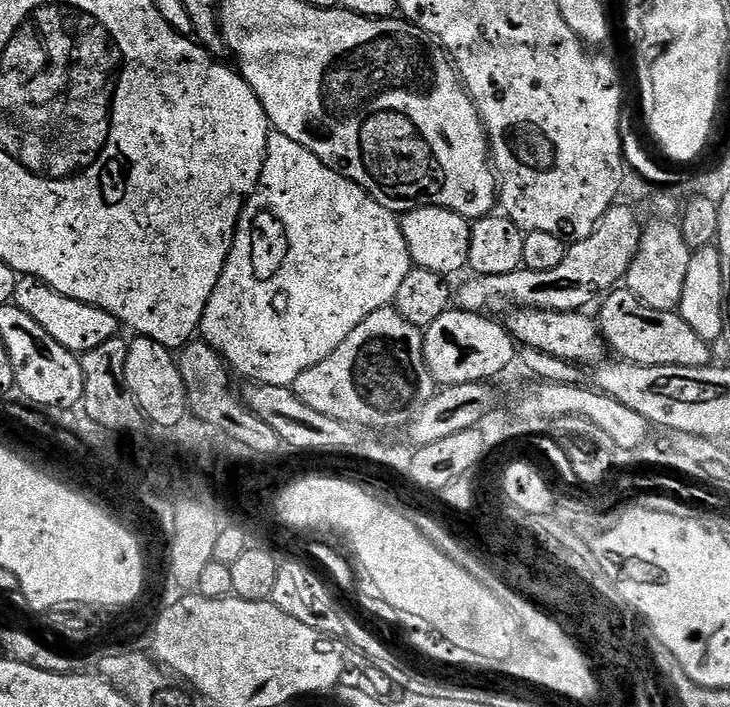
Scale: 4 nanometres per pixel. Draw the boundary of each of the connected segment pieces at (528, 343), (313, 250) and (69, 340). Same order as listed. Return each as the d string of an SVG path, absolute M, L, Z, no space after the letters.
M513 307L506 319L506 327L517 345L525 349L538 349L567 362L587 366L598 366L605 361L608 354L607 341L600 332L597 321L579 311L560 312L538 308Z
M275 130L269 131L266 162L262 166L260 181L248 197L248 201L244 203L240 220L236 223L236 237L226 258L222 278L218 278L218 286L214 286L210 302L206 302L206 310L200 319L199 335L228 363L229 369L237 377L245 376L245 381L254 384L291 388L298 374L310 370L310 366L318 366L322 358L330 358L330 354L334 354L334 350L338 350L338 346L342 346L342 342L346 342L346 338L350 338L350 333L366 318L370 318L370 314L374 314L380 308L389 307L395 301L406 274L410 274L414 266L410 250L406 246L406 238L400 229L400 221L401 217L397 213L370 198L370 194L362 190L362 186L352 184L345 176L323 164L314 154L310 154L310 150L306 150L306 146L298 146L298 142L294 142L294 138L286 138L286 134Z
M20 276L17 279L12 303L18 306L18 310L30 314L30 318L34 318L34 322L38 322L38 326L42 326L42 330L46 330L46 334L54 338L54 342L77 354L94 350L94 346L102 346L102 342L117 339L122 332L121 322L114 318L114 314L98 306L66 298L66 294L58 294L48 284L43 284L33 276Z

